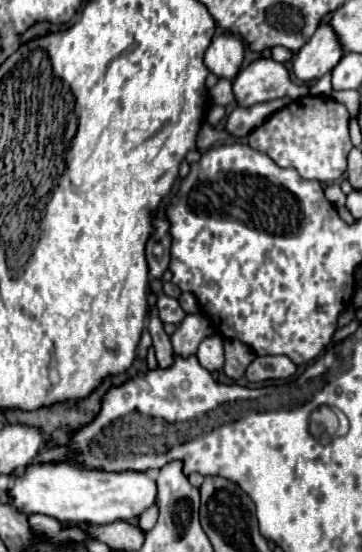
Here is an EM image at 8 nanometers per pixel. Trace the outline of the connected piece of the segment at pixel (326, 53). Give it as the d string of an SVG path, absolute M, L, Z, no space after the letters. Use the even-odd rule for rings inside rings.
M329 23L321 25L315 35L299 49L297 57L293 57L293 75L299 81L315 81L331 71L339 59L345 55L335 31ZM297 59L297 63L295 63Z

